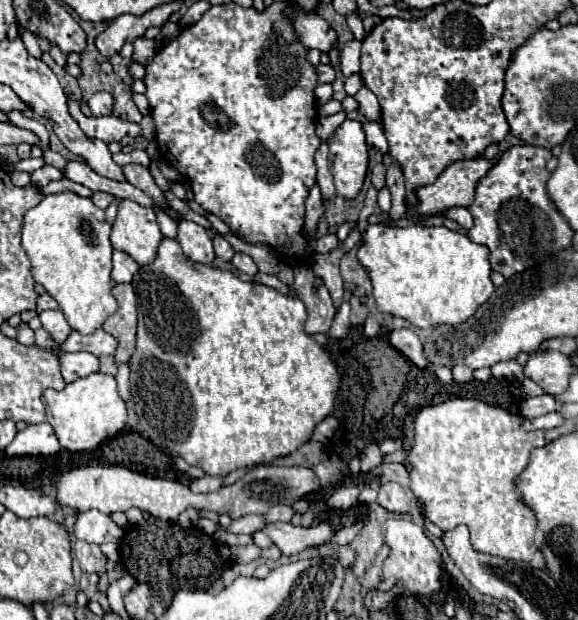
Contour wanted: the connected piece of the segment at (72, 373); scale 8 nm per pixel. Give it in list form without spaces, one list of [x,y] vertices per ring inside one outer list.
[[[63,352],[59,362],[65,382],[75,382],[77,378],[85,378],[99,370],[99,358],[89,352]]]

